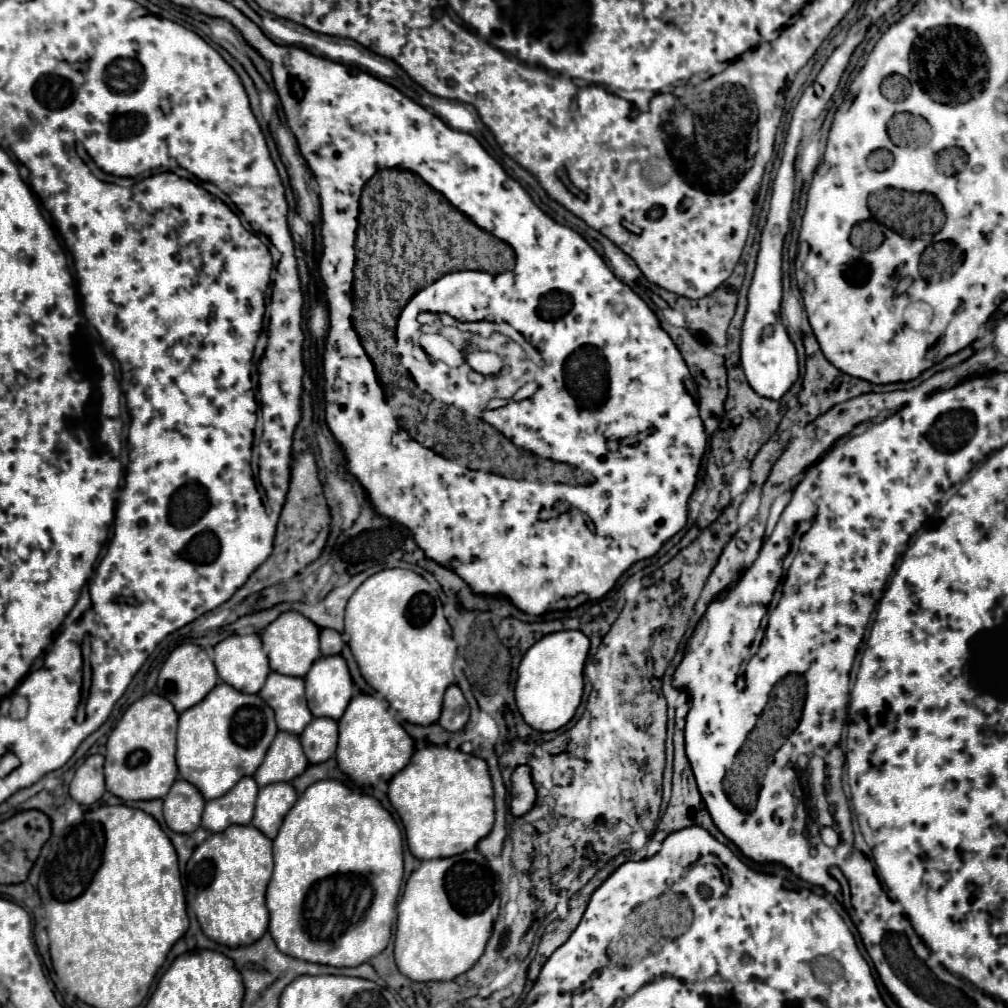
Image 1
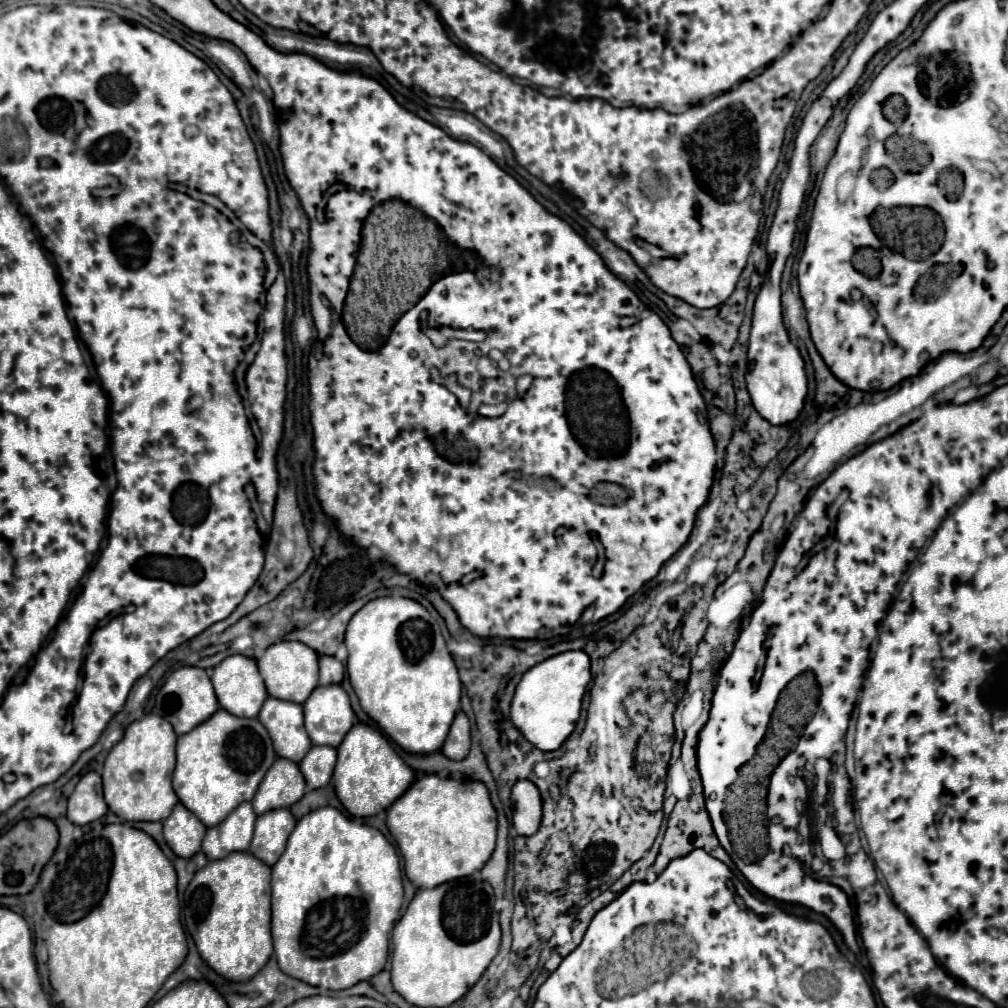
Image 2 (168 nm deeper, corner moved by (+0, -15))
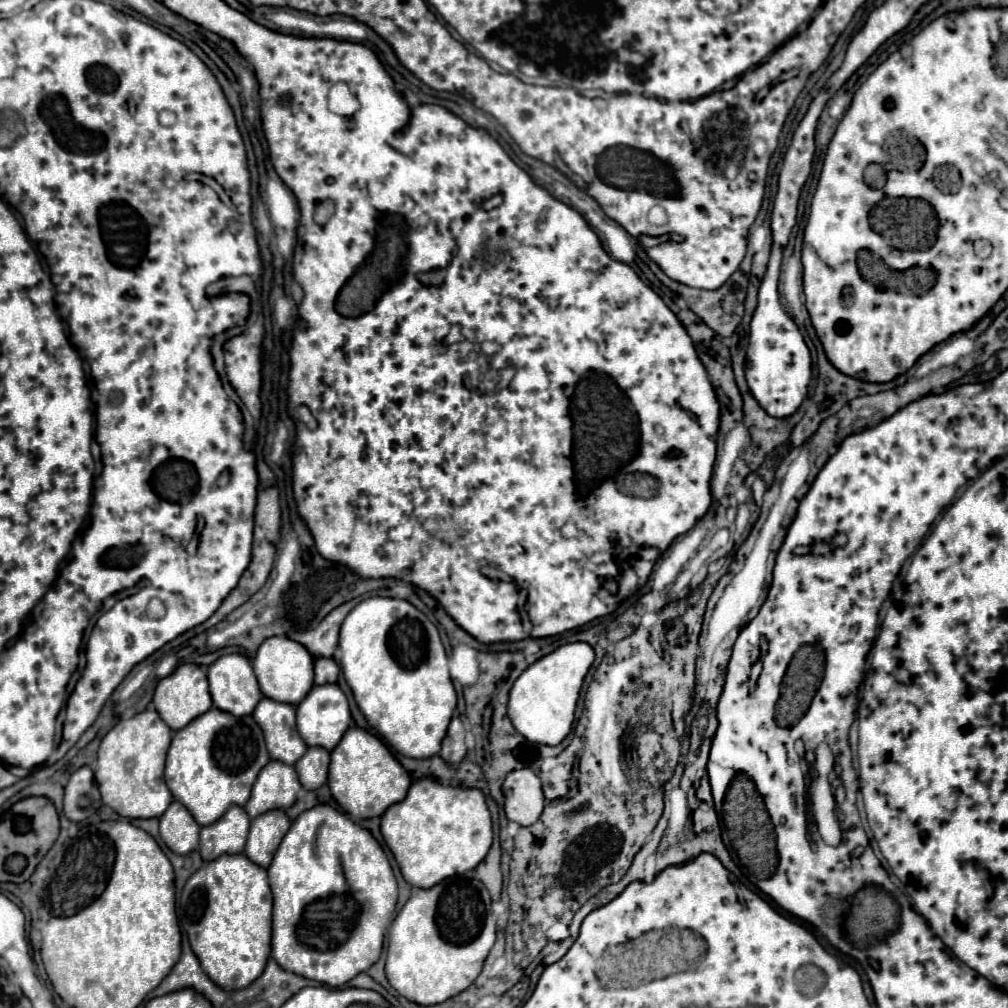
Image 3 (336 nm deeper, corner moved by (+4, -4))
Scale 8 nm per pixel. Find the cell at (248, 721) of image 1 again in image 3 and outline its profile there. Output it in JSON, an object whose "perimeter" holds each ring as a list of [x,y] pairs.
{"perimeter":[[[217,707],[193,719],[183,729],[175,731],[165,765],[165,783],[177,801],[183,801],[199,825],[211,825],[231,805],[245,805],[251,785],[269,753],[263,741],[263,731],[251,715],[235,717]]]}

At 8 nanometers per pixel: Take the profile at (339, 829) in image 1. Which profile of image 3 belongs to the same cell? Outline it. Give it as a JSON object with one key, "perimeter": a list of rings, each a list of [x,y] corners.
{"perimeter":[[[315,805],[313,809],[303,811],[289,827],[287,835],[283,837],[271,865],[267,867],[269,873],[269,885],[271,885],[271,893],[273,893],[273,945],[271,945],[271,955],[273,959],[287,971],[303,975],[307,979],[325,983],[329,987],[341,987],[347,981],[351,981],[355,975],[367,971],[381,955],[383,949],[383,939],[385,939],[385,931],[393,921],[395,915],[395,905],[397,905],[397,881],[389,863],[389,857],[385,855],[383,847],[379,845],[379,841],[371,835],[369,829],[353,823],[345,813],[333,809],[331,805]]]}

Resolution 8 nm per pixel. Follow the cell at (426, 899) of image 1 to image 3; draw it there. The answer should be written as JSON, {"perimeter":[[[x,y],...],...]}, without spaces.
{"perimeter":[[[455,875],[431,889],[413,887],[409,901],[389,927],[387,979],[399,995],[413,1003],[443,1003],[477,979],[495,943],[495,931],[491,897],[481,881],[471,881],[469,875]]]}

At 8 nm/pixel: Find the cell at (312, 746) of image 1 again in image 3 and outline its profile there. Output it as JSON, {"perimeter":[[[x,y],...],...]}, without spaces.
{"perimeter":[[[309,747],[307,753],[295,763],[299,779],[305,789],[317,789],[327,781],[329,751],[323,747]]]}

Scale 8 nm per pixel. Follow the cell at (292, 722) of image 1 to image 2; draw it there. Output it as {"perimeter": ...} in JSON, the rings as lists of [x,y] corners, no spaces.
{"perimeter":[[[269,696],[259,712],[259,722],[271,732],[277,756],[299,764],[309,752],[311,740],[303,728],[303,708],[299,704]]]}

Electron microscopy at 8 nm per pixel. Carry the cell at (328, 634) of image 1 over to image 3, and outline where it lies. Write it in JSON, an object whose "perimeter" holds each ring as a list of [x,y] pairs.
{"perimeter":[[[317,657],[315,659],[315,685],[335,683],[339,675],[339,665],[331,657]]]}

